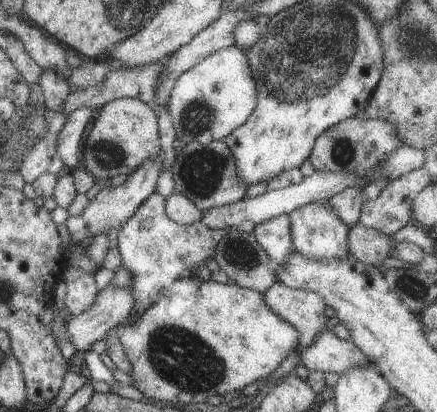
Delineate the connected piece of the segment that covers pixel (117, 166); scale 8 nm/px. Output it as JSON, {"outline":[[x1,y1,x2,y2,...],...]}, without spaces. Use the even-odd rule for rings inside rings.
{"outline":[[136,98,113,99,102,105,99,116,83,146,82,155,86,170,103,183,104,180,119,174,128,175,147,159,161,154,159,145,161,134,159,134,157,119,154,106]]}

